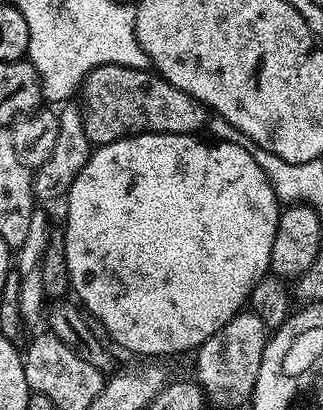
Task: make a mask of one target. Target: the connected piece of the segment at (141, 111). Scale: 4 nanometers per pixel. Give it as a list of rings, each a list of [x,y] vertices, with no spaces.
[[[104,64],[81,81],[79,107],[90,145],[104,146],[143,134],[183,134],[188,137],[206,127],[207,109],[183,90],[171,86],[156,71]]]

